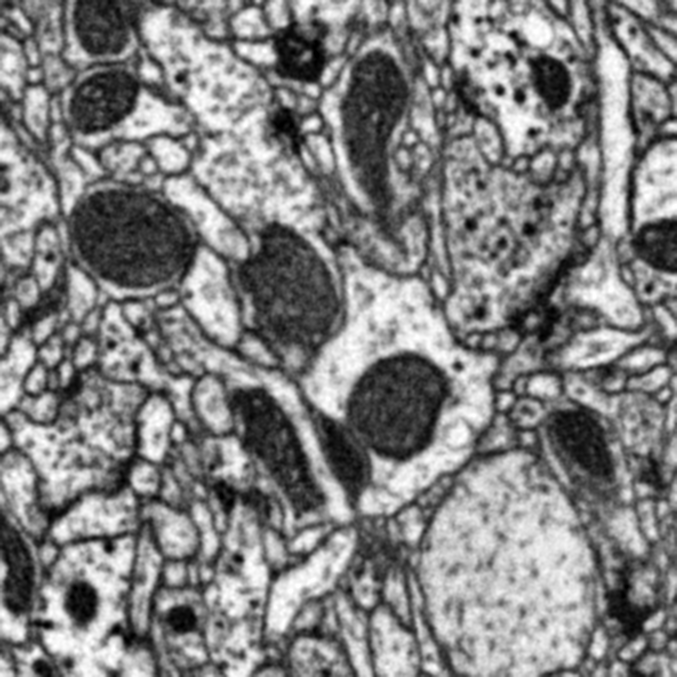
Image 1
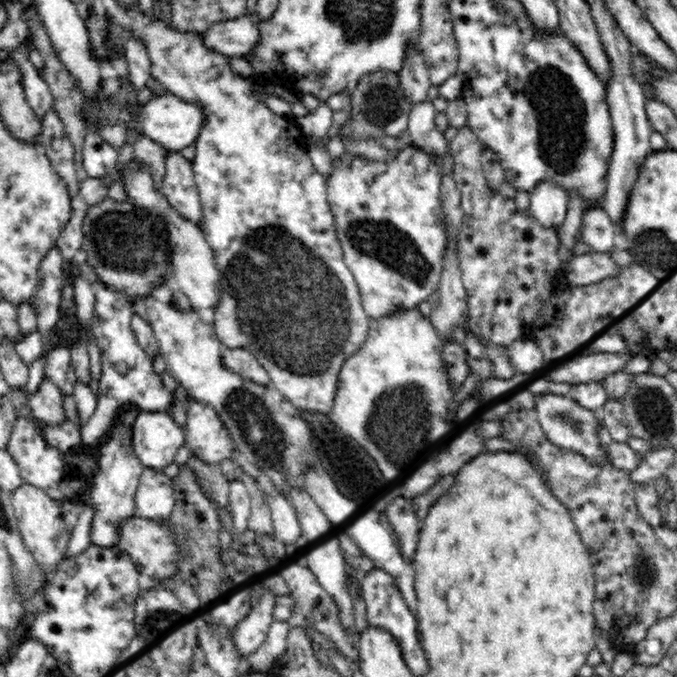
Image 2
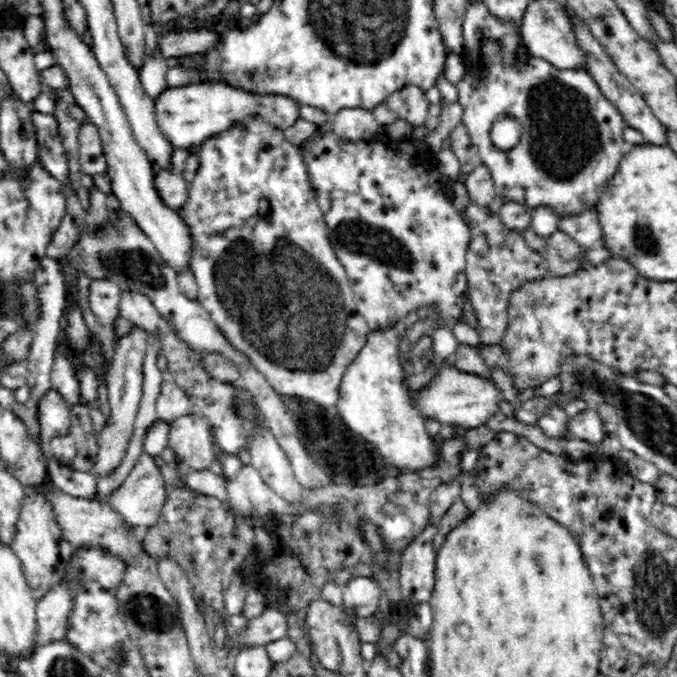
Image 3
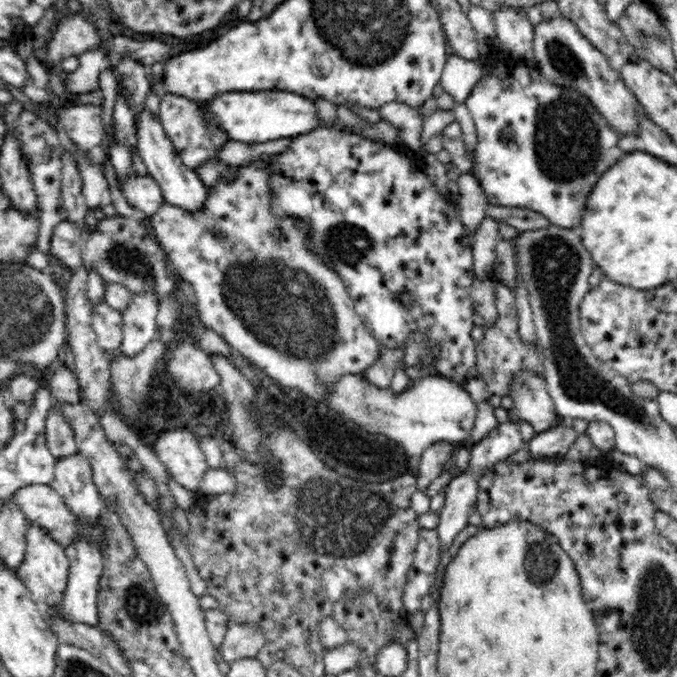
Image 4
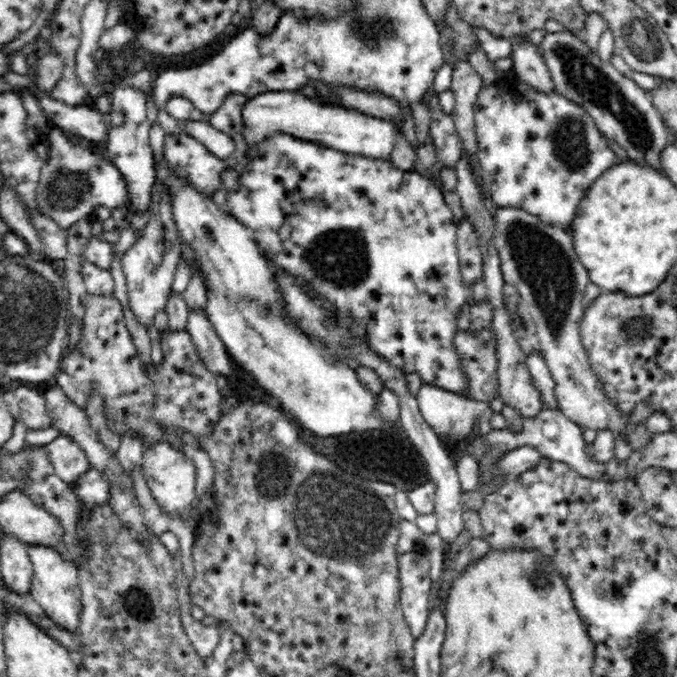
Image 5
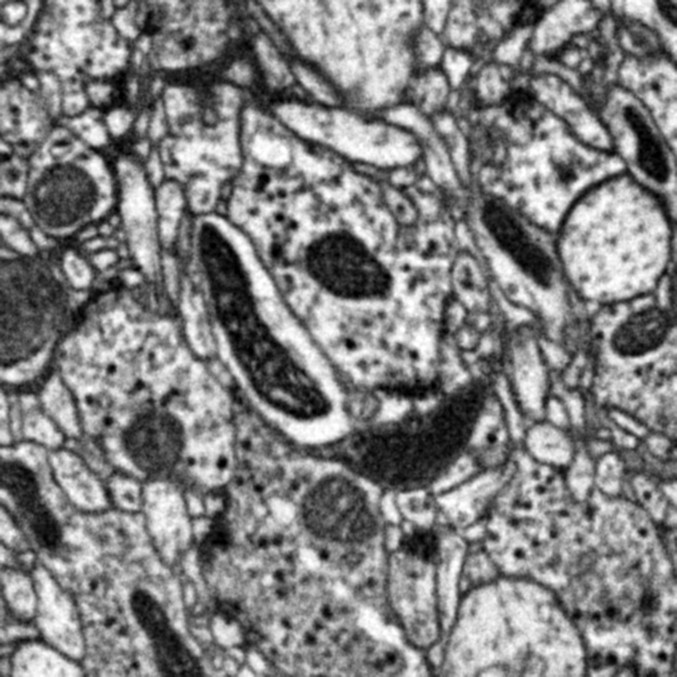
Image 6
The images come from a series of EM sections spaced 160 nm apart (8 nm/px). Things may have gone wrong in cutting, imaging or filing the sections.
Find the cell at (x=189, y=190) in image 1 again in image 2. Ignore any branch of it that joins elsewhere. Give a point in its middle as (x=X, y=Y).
(x=178, y=186)

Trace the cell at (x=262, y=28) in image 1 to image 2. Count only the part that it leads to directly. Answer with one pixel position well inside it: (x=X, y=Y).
(x=237, y=37)

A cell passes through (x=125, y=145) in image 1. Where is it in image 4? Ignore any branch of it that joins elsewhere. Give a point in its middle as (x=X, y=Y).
(x=84, y=126)

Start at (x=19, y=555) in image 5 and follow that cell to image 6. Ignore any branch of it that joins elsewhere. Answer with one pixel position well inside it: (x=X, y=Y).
(x=22, y=602)

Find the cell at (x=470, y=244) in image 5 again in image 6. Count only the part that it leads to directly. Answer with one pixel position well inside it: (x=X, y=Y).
(x=469, y=287)

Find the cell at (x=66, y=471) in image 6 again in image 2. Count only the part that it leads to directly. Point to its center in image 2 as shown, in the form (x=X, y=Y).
(x=47, y=405)

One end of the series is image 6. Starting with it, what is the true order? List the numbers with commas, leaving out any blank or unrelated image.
6, 5, 4, 3, 2, 1

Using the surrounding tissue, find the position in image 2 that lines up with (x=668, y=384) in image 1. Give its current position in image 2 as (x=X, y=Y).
(x=662, y=376)

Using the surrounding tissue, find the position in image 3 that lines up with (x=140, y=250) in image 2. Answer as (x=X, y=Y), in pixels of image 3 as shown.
(x=138, y=246)

